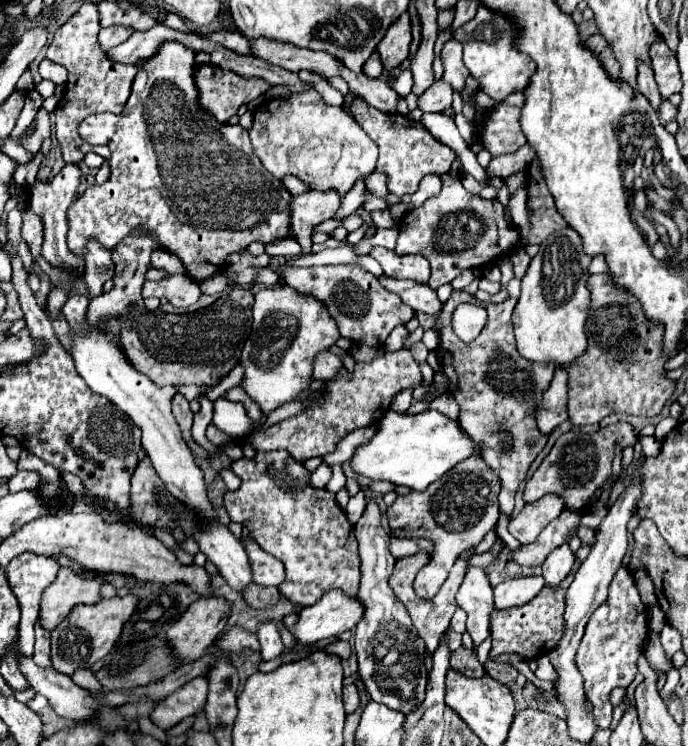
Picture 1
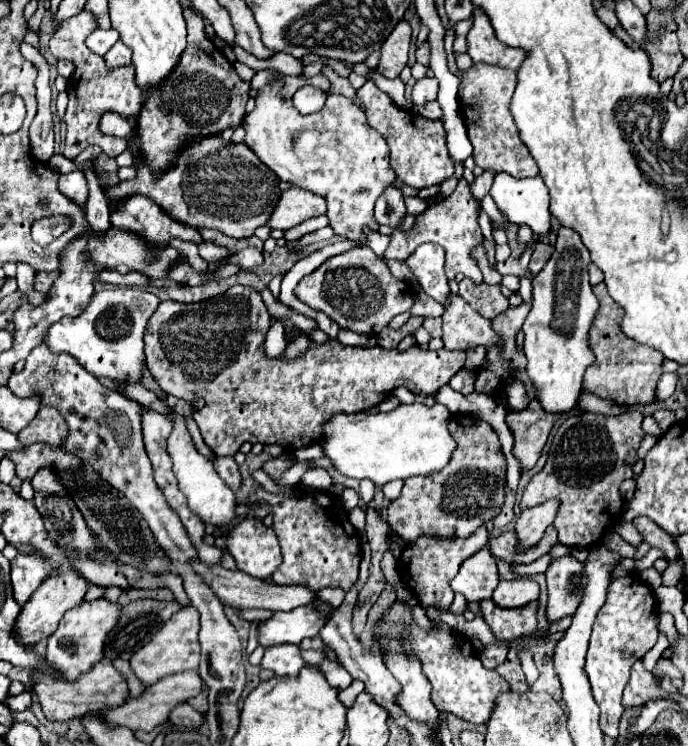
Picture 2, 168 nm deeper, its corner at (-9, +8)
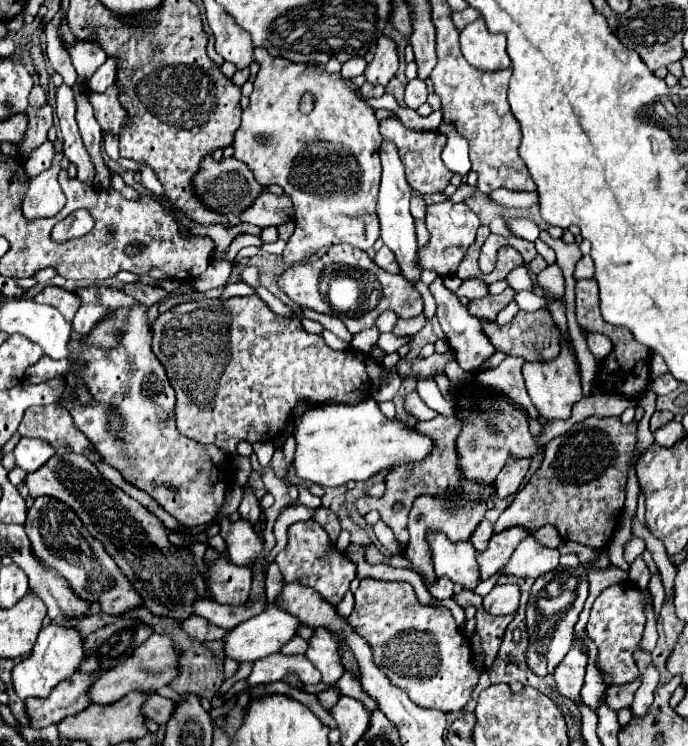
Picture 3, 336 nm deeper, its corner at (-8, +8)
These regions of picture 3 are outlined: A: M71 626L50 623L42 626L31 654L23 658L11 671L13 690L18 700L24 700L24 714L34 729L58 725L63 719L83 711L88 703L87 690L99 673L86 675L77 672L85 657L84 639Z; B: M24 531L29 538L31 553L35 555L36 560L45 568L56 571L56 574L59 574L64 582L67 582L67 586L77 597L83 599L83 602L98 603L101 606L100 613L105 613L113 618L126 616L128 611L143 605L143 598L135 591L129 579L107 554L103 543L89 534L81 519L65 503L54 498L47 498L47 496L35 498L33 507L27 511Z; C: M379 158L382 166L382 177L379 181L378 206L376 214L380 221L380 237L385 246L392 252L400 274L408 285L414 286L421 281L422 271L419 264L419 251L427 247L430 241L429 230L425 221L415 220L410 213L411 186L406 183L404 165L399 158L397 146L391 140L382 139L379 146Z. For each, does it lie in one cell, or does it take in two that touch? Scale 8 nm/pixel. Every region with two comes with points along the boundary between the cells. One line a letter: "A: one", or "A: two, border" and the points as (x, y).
A: two, border (76, 672), (59, 682), (44, 698), (28, 697), (24, 700)
B: one
C: two, border (416, 220), (413, 223), (414, 233), (416, 242), (420, 247)

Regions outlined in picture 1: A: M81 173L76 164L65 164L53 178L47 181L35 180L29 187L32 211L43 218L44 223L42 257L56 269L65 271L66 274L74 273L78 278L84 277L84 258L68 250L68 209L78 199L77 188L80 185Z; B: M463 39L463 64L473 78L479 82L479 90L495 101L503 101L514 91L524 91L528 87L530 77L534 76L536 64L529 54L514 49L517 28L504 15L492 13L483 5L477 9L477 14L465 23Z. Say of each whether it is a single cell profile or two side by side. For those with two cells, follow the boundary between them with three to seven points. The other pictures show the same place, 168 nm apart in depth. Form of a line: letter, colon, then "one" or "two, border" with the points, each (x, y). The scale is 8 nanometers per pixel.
A: one
B: one

